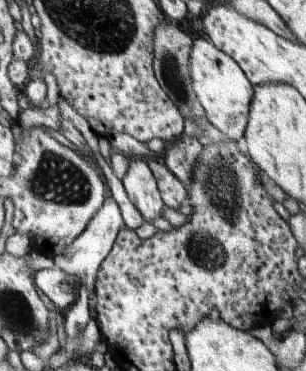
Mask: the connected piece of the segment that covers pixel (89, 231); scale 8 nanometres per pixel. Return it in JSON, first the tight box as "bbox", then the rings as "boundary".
{"bbox":[52,196,124,294],"boundary":[[[109,196],[109,198],[105,198],[104,205],[97,210],[96,216],[89,222],[88,228],[65,249],[63,254],[52,256],[55,267],[73,275],[79,282],[82,281],[87,286],[88,294],[91,294],[96,284],[100,266],[103,264],[105,257],[111,252],[121,226],[124,226],[124,218],[122,217],[120,206],[113,197]]]}

